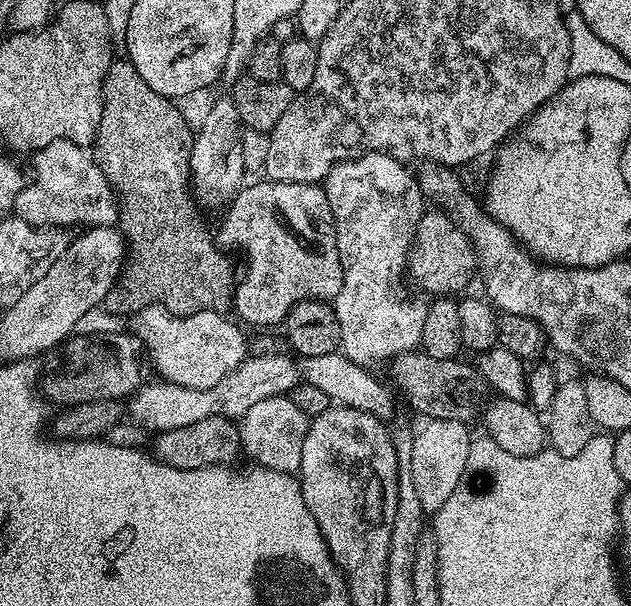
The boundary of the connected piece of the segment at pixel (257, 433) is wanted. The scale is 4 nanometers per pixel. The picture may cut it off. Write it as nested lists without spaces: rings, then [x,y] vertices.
[[[289,395],[272,396],[251,406],[237,421],[238,437],[242,443],[242,452],[254,459],[259,468],[271,468],[277,472],[297,473],[302,466],[304,438],[310,428],[310,420],[290,400]]]

